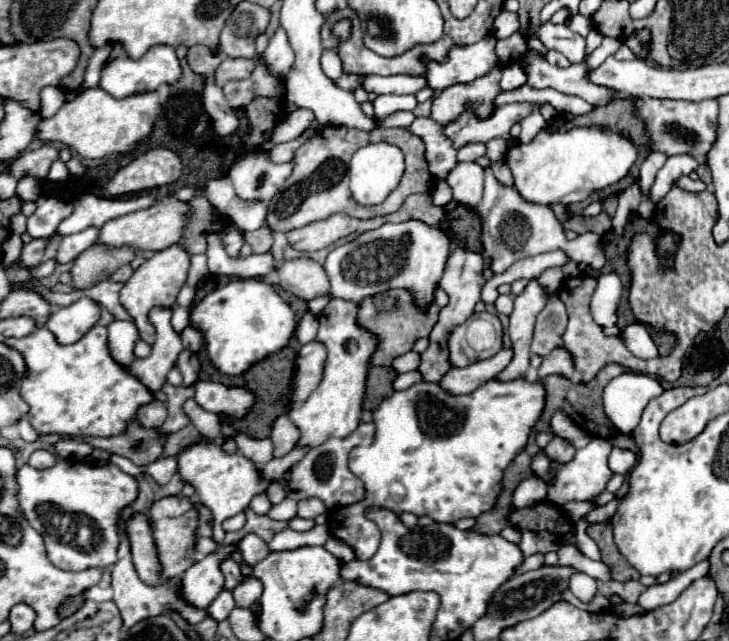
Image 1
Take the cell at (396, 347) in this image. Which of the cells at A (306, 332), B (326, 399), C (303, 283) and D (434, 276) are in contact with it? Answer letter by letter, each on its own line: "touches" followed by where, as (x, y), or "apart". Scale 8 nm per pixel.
A: apart
B: touches (369, 333)
C: apart
D: touches (398, 288)

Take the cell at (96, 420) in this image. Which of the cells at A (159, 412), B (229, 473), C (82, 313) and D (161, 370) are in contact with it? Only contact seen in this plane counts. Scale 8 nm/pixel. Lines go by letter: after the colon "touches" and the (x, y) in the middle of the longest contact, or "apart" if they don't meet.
A: touches (142, 405)
B: apart
C: touches (66, 343)
D: touches (136, 378)

